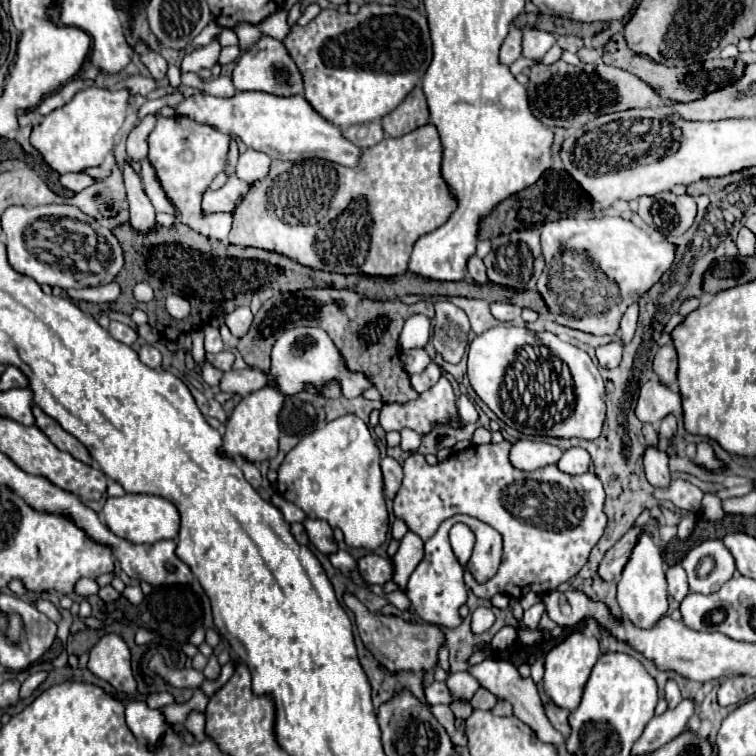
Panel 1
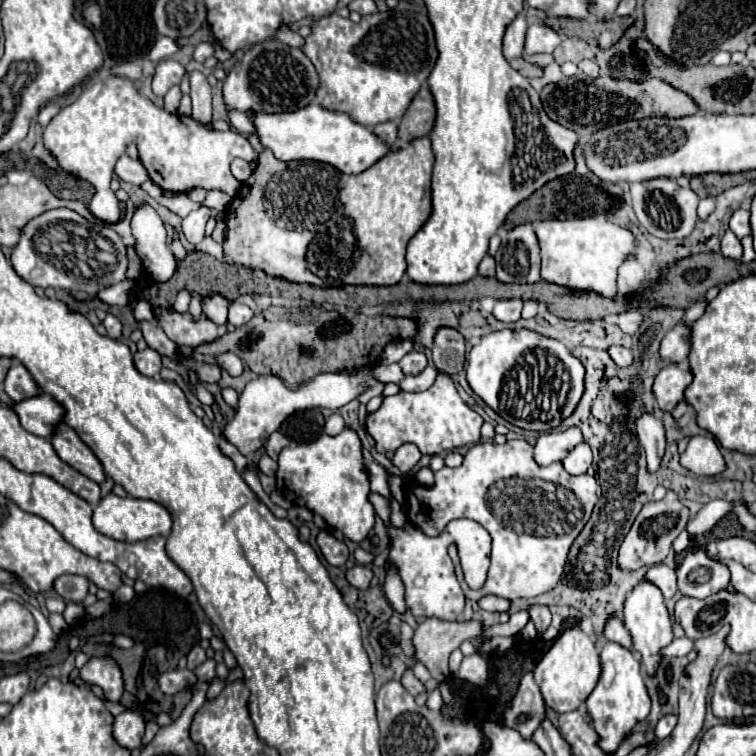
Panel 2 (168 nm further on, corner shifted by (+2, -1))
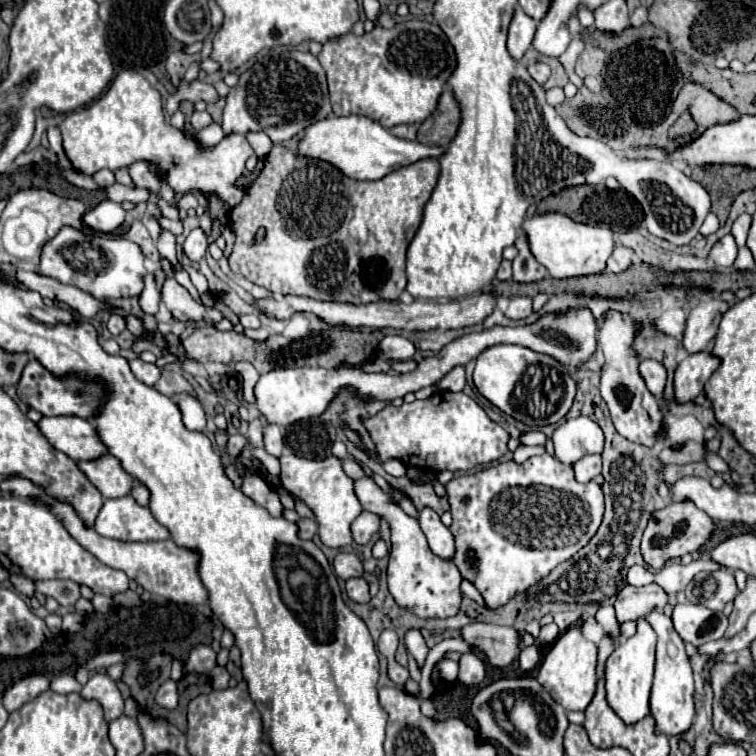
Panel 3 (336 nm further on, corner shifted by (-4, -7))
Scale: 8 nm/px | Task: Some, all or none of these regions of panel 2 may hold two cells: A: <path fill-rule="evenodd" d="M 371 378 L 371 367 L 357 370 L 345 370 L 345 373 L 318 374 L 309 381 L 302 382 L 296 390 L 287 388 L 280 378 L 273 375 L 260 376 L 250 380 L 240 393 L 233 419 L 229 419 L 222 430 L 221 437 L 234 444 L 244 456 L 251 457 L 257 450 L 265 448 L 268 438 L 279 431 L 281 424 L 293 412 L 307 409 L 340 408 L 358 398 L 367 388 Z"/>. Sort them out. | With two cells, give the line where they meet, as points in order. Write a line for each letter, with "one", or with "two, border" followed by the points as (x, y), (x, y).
A: one

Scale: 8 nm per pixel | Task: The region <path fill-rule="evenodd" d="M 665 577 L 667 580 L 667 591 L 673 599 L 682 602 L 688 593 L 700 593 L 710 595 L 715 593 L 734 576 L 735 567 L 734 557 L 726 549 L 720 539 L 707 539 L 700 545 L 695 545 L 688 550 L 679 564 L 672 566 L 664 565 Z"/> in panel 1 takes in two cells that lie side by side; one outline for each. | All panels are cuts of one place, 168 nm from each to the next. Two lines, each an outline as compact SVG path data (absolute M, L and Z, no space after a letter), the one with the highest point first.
M707 539L688 550L680 562L690 591L710 595L734 576L734 557L720 539Z
M680 563L672 566L664 565L664 568L669 595L676 601L682 602L684 597L687 597L688 593L691 592L684 568L681 567Z

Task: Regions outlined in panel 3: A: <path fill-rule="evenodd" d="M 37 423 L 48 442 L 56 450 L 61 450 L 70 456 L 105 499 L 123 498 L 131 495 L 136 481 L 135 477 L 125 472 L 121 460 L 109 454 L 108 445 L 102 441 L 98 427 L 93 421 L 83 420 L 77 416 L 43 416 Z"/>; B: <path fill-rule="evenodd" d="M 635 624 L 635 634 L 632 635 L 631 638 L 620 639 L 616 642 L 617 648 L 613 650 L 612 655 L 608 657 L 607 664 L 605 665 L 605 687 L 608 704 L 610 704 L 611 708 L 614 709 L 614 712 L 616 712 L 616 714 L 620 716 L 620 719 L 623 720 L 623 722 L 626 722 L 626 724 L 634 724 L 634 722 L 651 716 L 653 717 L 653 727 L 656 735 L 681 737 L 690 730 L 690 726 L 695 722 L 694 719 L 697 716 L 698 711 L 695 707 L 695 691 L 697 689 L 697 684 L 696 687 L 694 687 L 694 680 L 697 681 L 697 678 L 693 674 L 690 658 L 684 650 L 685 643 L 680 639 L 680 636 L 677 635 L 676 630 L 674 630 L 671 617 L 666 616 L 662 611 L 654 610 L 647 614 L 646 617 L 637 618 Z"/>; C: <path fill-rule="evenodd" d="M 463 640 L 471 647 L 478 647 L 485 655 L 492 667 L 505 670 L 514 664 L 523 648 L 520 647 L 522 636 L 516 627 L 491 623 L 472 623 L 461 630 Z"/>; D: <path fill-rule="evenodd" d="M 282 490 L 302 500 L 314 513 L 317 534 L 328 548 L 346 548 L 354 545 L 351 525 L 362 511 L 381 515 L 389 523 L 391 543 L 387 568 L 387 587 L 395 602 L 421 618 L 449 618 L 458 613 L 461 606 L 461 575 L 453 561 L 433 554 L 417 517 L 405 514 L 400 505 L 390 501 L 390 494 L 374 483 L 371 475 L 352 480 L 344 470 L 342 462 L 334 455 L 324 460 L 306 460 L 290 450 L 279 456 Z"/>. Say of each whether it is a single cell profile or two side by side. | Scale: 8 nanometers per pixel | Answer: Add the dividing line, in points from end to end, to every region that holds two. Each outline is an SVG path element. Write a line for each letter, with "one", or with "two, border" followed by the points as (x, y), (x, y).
A: two, border (108, 453), (101, 455), (97, 459), (76, 462)
B: two, border (646, 617), (645, 619), (656, 634), (654, 672), (648, 698), (650, 715)
C: one
D: two, border (355, 480), (352, 484), (353, 492), (363, 510)

